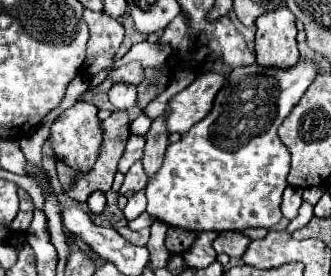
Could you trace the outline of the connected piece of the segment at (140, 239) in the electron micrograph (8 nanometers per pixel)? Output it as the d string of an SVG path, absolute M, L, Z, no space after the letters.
M121 227L121 229L119 229L119 233L121 233L127 241L131 241L131 243L135 243L135 245L145 245L145 243L149 241L149 229L131 231L129 227Z

